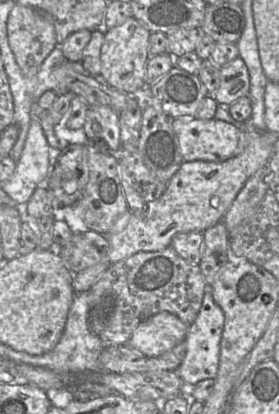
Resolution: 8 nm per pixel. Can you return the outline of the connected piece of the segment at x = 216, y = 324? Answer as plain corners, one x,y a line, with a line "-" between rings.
209,289
204,294
200,311
186,334
186,355
178,369
177,374
184,384
184,395
186,391
205,379
215,379
219,369
220,343
224,329
224,312
214,301

